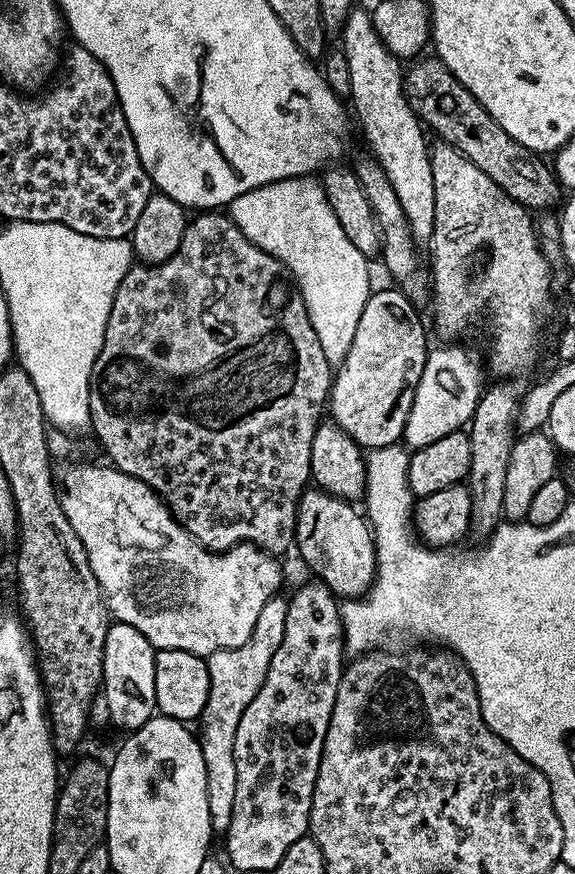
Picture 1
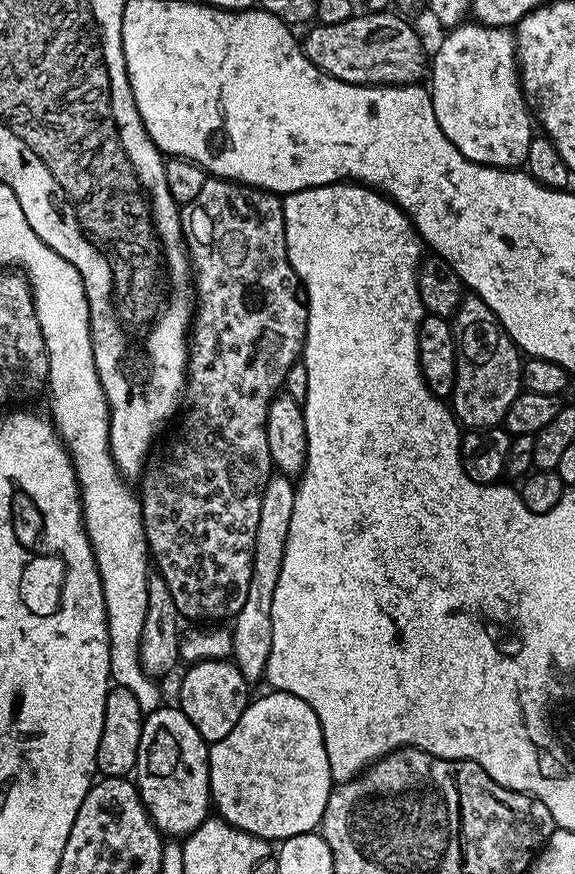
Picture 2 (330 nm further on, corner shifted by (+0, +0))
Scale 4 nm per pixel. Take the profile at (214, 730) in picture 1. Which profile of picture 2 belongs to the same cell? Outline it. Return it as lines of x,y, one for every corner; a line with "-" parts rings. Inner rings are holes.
273,474
266,482
262,494
262,510
258,510
258,534
254,538
254,562
250,574
250,590
246,603
231,621
233,636
231,659
249,682
265,679
264,671
270,658
270,606
274,606
274,589
278,574
282,574
282,558
286,554
286,534
290,530
290,514
294,514
296,484
293,477

